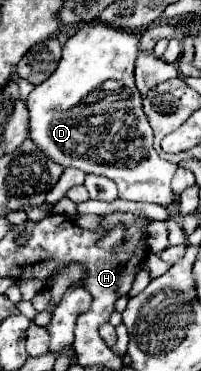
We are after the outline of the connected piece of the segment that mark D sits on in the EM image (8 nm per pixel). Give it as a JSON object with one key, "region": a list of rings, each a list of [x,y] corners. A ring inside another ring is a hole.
{"region":[[[106,23],[86,25],[78,29],[62,47],[58,69],[38,85],[26,99],[30,111],[30,137],[62,167],[78,167],[84,173],[106,175],[116,181],[120,199],[154,203],[170,207],[176,201],[172,191],[172,175],[178,165],[160,159],[152,147],[152,127],[142,111],[142,97],[134,85],[134,61],[138,57],[138,35]]]}

